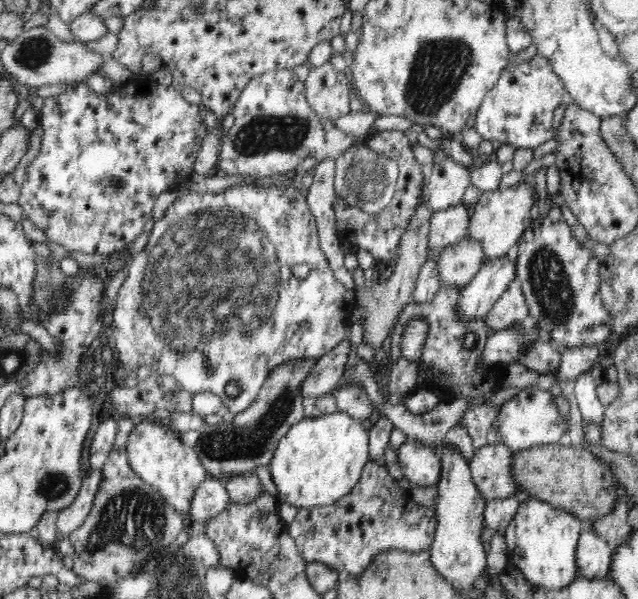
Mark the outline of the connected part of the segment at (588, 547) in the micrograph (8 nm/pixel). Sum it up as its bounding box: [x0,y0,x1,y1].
[576,529,614,579]

